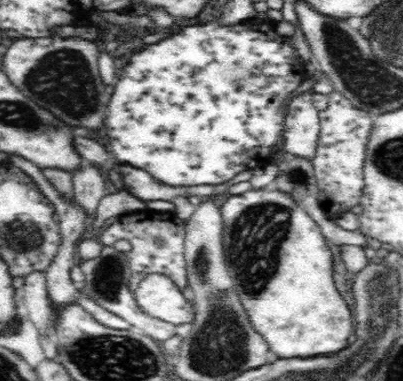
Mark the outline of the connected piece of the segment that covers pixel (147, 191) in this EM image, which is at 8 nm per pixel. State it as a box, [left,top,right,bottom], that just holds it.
[120,166,192,202]

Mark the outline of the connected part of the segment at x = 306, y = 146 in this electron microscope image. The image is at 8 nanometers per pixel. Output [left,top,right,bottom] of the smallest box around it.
[282,95,320,161]

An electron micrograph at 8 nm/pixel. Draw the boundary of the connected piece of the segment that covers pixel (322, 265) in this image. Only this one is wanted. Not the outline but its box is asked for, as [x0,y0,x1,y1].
[218,185,353,359]

